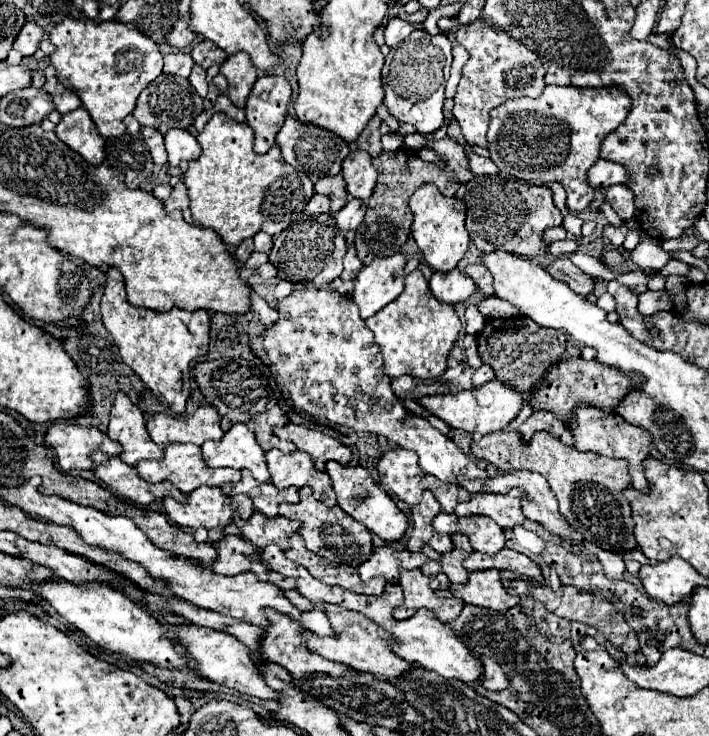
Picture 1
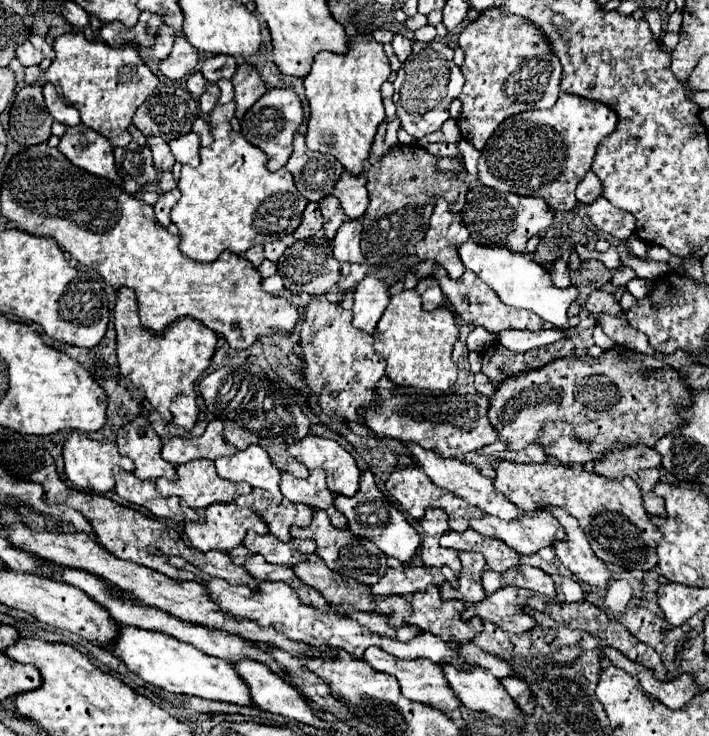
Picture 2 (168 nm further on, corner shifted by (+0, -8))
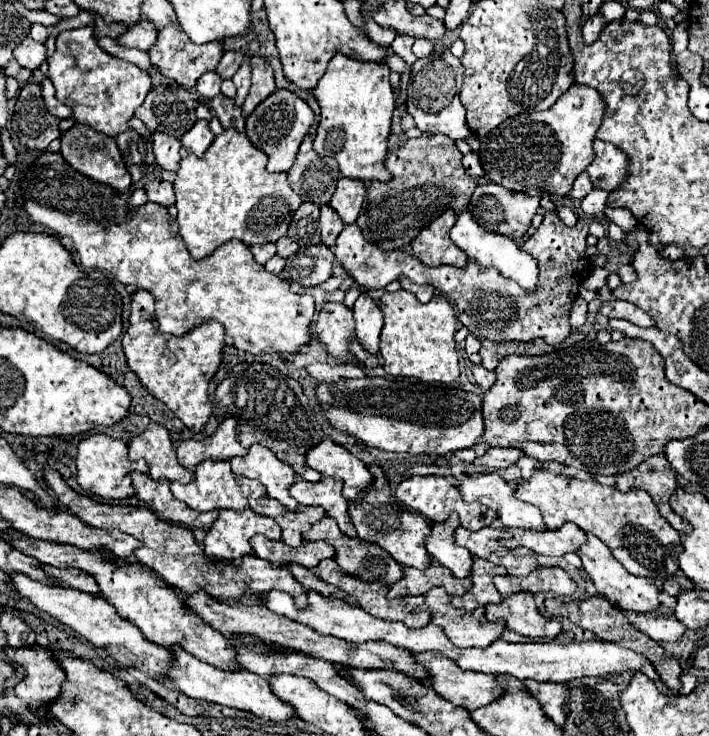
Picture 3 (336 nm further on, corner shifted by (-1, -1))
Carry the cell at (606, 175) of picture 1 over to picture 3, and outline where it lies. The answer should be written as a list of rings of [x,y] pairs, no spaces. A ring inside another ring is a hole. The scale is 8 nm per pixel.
[[[584,171],[584,173],[580,173],[580,175],[576,177],[576,181],[574,181],[574,187],[572,187],[570,195],[572,195],[574,199],[584,199],[592,189],[594,189],[594,185],[592,185],[592,181],[590,181],[588,173]]]

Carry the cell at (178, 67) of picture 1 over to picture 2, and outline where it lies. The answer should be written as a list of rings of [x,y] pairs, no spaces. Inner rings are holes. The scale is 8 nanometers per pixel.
[[[195,72],[195,74],[191,74],[189,78],[187,78],[187,88],[189,88],[189,92],[193,94],[193,96],[201,96],[203,94],[203,88],[207,88],[207,80],[205,80],[205,76],[201,74],[201,72]]]

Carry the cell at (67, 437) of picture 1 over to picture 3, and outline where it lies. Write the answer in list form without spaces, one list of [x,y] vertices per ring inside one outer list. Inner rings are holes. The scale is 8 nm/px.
[[[104,433],[90,435],[78,443],[78,455],[76,455],[76,469],[78,469],[78,485],[94,495],[100,495],[102,499],[124,499],[134,495],[132,483],[130,483],[130,471],[148,471],[146,461],[130,461],[128,459],[128,447],[124,441],[112,439]]]

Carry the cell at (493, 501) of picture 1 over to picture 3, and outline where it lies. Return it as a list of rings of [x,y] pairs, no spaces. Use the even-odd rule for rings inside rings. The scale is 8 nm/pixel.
[[[572,523],[562,525],[560,529],[546,529],[546,531],[530,531],[530,529],[512,529],[504,527],[506,533],[510,533],[508,539],[500,539],[506,547],[522,545],[534,553],[540,555],[564,555],[564,553],[576,553],[576,549],[586,541],[586,533]]]

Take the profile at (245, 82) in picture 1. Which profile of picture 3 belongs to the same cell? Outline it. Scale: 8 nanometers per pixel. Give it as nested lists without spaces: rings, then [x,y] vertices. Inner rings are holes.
[[[250,57],[250,67],[252,67],[252,85],[250,85],[250,93],[242,105],[242,115],[248,117],[252,113],[252,109],[264,101],[270,93],[276,91],[274,85],[274,73],[272,67],[268,65],[266,59],[262,57]]]

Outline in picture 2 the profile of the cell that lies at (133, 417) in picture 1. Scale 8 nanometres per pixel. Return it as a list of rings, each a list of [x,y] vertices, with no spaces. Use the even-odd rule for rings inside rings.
[[[139,416],[131,424],[123,426],[117,436],[117,446],[121,456],[135,462],[135,476],[139,480],[157,480],[161,476],[171,480],[177,478],[175,466],[161,458],[163,442],[147,418]]]

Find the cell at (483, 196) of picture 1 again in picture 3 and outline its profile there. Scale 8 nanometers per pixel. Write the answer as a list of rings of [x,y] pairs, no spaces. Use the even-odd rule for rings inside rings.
[[[484,183],[478,185],[476,191],[472,193],[472,201],[468,205],[468,211],[472,213],[474,221],[494,233],[506,235],[510,239],[522,239],[530,227],[532,217],[536,215],[540,207],[540,197],[530,197],[526,193],[512,193],[510,189],[504,189],[502,185],[496,183]]]

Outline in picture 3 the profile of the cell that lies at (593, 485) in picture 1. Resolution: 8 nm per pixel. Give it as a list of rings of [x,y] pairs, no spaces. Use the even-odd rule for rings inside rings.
[[[542,467],[536,469],[530,479],[522,481],[514,495],[520,497],[520,501],[536,505],[542,511],[548,529],[558,529],[566,521],[572,521],[582,531],[594,533],[632,575],[664,581],[678,571],[676,559],[672,561],[670,547],[680,545],[680,533],[668,525],[652,497],[642,489],[618,491],[616,487],[608,487],[598,481],[554,475]]]

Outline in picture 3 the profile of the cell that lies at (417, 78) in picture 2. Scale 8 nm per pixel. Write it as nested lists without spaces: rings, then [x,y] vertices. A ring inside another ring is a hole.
[[[450,51],[438,53],[422,71],[412,73],[406,87],[406,111],[414,117],[414,123],[424,133],[442,133],[450,139],[466,139],[470,129],[466,125],[466,113],[460,103],[464,67]]]

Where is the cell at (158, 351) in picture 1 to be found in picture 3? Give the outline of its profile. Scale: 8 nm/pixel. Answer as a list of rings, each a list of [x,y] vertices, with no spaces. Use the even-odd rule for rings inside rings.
[[[144,289],[132,293],[128,329],[122,337],[128,367],[138,375],[140,383],[194,433],[202,431],[212,413],[208,403],[208,383],[218,371],[224,345],[224,327],[216,321],[204,321],[182,337],[160,333],[154,323],[154,297]]]

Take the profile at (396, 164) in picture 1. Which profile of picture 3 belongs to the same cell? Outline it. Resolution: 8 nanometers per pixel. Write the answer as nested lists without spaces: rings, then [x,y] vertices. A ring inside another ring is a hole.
[[[444,135],[406,139],[396,151],[386,155],[384,165],[392,173],[392,179],[370,183],[366,205],[356,221],[366,241],[374,243],[382,251],[394,251],[410,245],[414,237],[446,209],[462,213],[478,185],[478,179],[468,175],[462,167],[462,153],[454,141]]]

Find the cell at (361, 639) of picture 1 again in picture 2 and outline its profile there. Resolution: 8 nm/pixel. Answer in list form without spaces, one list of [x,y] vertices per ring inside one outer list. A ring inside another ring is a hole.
[[[377,646],[367,648],[363,660],[367,664],[371,664],[377,672],[385,672],[385,674],[395,676],[399,680],[403,696],[407,696],[409,700],[423,702],[423,704],[427,704],[431,708],[437,708],[437,710],[443,710],[443,712],[453,712],[453,710],[461,708],[459,698],[455,696],[455,692],[451,692],[451,686],[447,684],[447,680],[443,676],[443,668],[439,664],[431,662],[431,660],[425,660],[425,658],[419,658],[419,660],[401,660],[401,658],[395,658],[391,654],[383,652]]]

